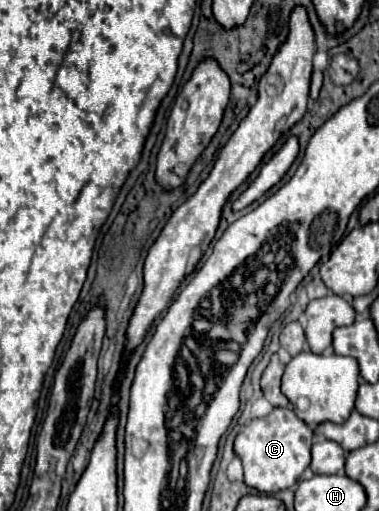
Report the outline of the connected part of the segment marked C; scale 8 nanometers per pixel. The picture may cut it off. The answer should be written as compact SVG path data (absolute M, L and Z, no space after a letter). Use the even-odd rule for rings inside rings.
M273 408L271 414L265 418L251 420L235 438L235 454L241 458L243 472L245 472L245 484L265 492L275 494L279 490L291 488L303 470L311 462L311 442L313 442L313 430L295 416L289 408Z

